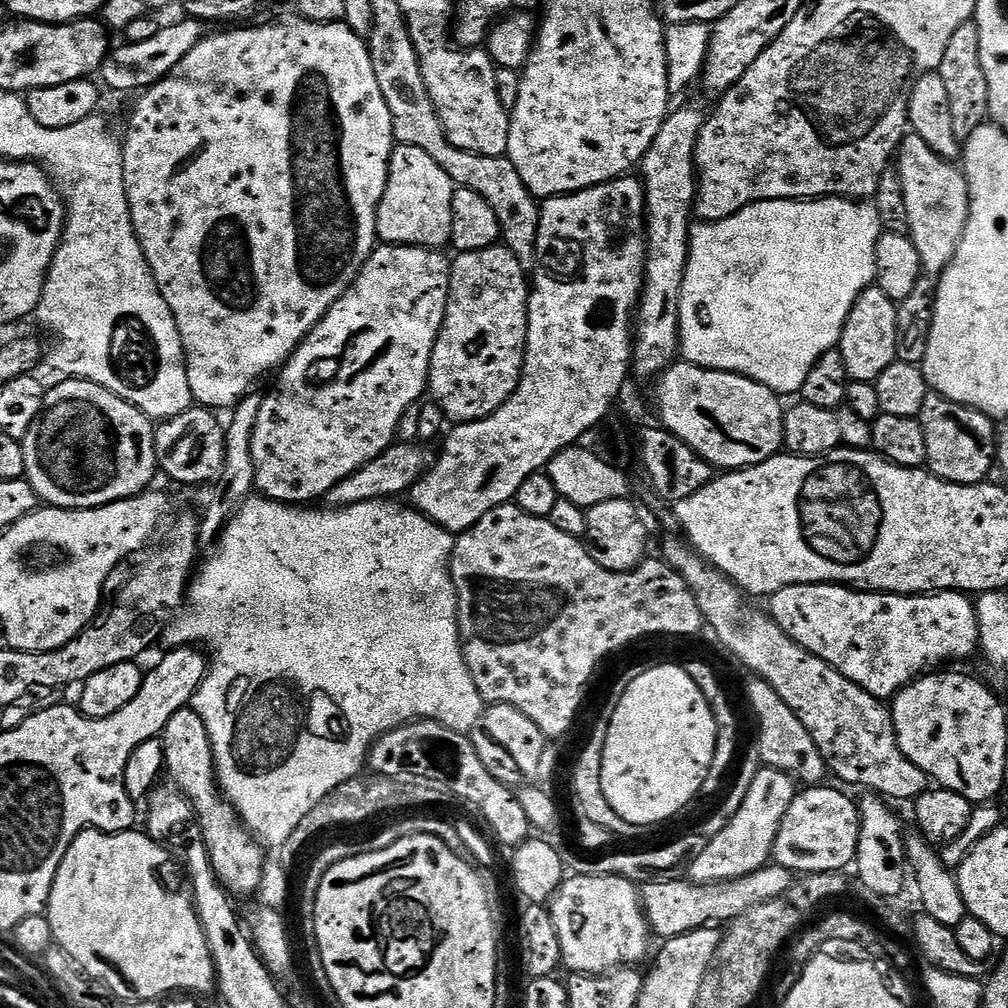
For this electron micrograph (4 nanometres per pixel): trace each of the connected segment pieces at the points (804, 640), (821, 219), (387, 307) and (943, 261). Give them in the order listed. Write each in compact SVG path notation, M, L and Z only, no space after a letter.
M795 584L770 597L770 615L790 639L810 654L822 658L838 674L850 678L881 702L888 702L900 689L921 676L939 669L947 660L964 660L980 643L976 605L962 592L933 592L902 596L871 590L857 590L838 584Z
M842 196L810 200L757 200L755 204L747 204L725 220L693 223L688 234L688 261L680 291L680 352L683 359L700 368L713 368L719 372L745 376L766 386L781 398L795 397L802 390L802 382L806 382L806 374L810 374L810 366L814 366L822 354L833 351L839 345L844 323L854 302L866 289L875 285L874 254L880 235L880 212L872 202L850 200Z
M381 243L379 246L373 248L370 258L362 266L362 270L356 276L355 282L348 287L347 290L338 298L338 302L334 302L334 306L330 306L328 313L321 318L318 326L314 326L314 330L308 335L303 342L294 350L294 354L283 368L279 369L278 377L280 381L276 384L276 389L272 393L267 393L262 402L262 410L258 410L258 426L254 426L254 438L252 439L252 457L254 458L254 470L256 471L255 487L259 489L263 495L267 496L269 500L279 500L281 504L295 504L297 506L307 505L309 502L316 502L319 498L327 497L328 491L334 486L338 486L338 482L342 482L342 478L346 478L350 474L354 474L362 466L366 466L366 462L370 462L374 458L378 458L378 454L382 454L386 449L392 447L394 441L397 439L396 431L398 430L398 422L402 422L402 414L406 414L406 410L412 404L417 403L425 395L428 387L428 371L430 370L430 362L432 361L432 351L436 345L436 339L440 333L440 327L444 321L444 311L446 310L446 302L448 301L448 274L450 271L449 257L444 257L445 253L440 250L433 250L430 248L411 248L408 244L386 244Z
M914 134L905 135L900 141L900 147L894 157L894 168L900 171L900 192L904 195L904 216L908 219L907 235L912 237L914 250L918 250L918 258L923 271L928 274L939 274L954 258L958 250L958 242L966 230L970 198L968 197L968 183L963 171L953 161L944 160L922 138Z

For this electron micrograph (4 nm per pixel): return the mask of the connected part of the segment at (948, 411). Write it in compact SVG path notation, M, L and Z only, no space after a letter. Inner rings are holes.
M930 394L918 419L926 434L926 468L933 476L955 484L979 484L994 468L994 424L986 414Z

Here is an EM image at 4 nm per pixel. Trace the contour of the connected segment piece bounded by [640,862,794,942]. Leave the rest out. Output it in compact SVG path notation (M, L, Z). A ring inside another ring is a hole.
M769 862L742 878L723 880L713 884L693 884L691 879L650 880L643 885L640 902L644 905L644 916L653 933L661 936L661 941L674 939L692 929L711 925L714 920L730 922L741 916L750 906L762 902L784 898L794 881L794 872L787 863Z

